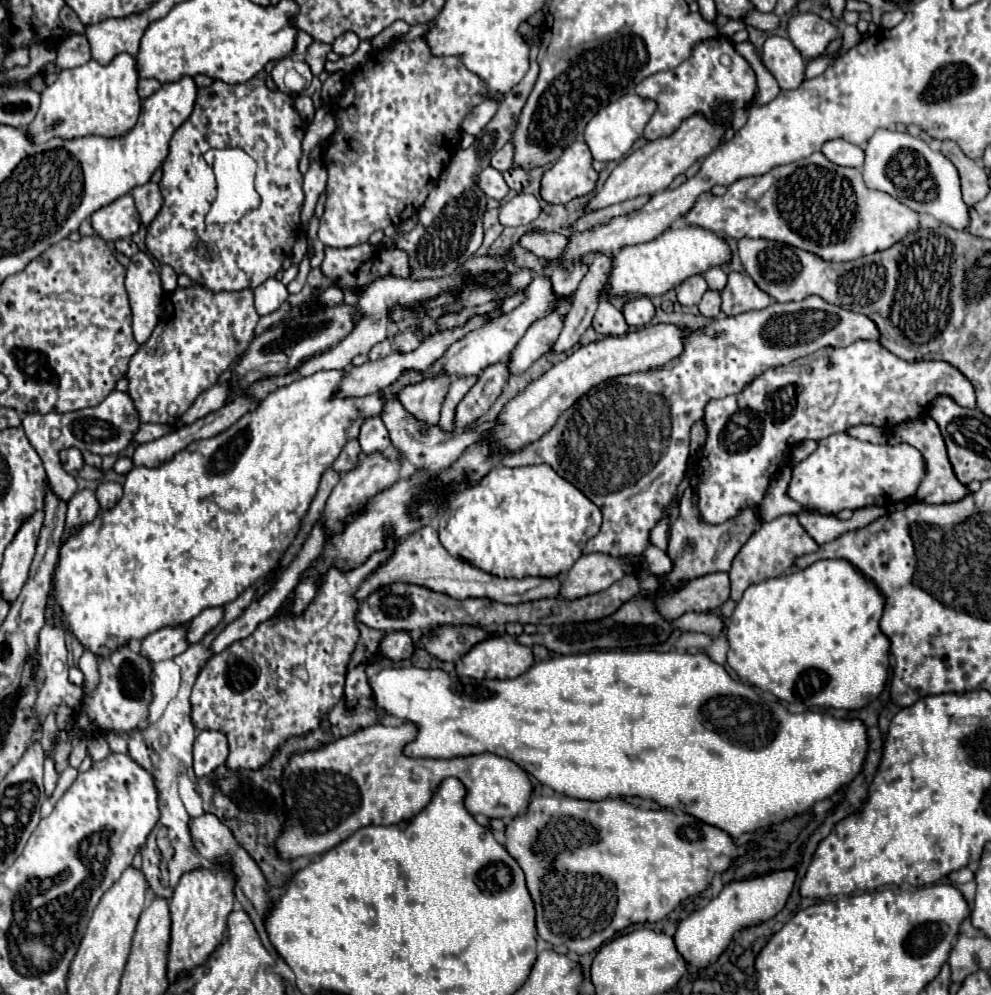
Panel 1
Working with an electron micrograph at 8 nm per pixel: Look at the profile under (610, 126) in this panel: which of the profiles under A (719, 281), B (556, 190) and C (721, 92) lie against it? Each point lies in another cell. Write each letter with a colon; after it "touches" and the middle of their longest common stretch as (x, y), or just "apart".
A: apart
B: touches (589, 148)
C: touches (653, 112)

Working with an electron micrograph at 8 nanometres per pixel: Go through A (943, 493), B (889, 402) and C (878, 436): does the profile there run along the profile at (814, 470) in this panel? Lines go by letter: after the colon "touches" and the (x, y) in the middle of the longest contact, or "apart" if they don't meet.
A: touches (921, 455)
B: touches (831, 434)
C: touches (863, 440)

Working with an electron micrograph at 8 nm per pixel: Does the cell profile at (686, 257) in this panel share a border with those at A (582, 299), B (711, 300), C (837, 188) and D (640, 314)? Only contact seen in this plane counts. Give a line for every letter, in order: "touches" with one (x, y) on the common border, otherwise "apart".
A: touches (608, 275)
B: apart
C: touches (704, 227)
D: touches (638, 294)

